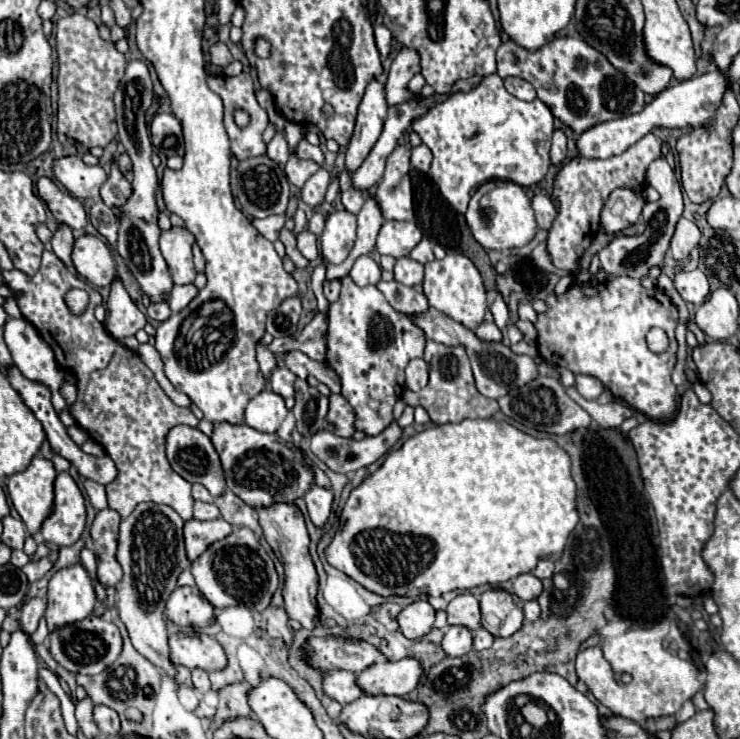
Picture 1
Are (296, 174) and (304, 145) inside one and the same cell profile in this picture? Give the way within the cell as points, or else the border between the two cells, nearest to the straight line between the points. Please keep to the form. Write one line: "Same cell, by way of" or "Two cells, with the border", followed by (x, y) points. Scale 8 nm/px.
Two cells, with the border (294, 154), (299, 159), (311, 160), (312, 162), (318, 163), (320, 166)

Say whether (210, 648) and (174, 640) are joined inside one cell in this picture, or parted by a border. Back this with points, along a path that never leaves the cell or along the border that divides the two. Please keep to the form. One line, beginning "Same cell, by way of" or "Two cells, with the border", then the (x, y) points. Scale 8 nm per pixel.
Same cell, by way of (182, 653)

